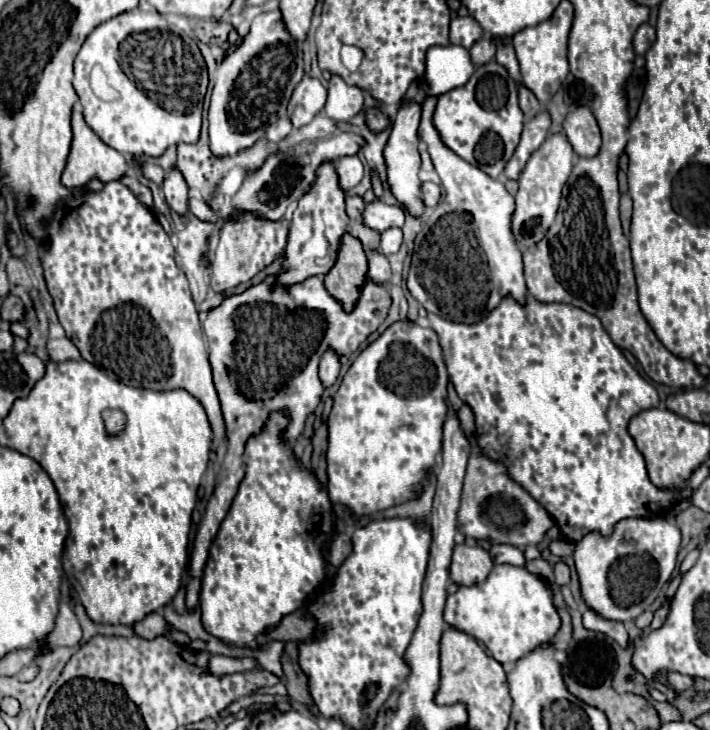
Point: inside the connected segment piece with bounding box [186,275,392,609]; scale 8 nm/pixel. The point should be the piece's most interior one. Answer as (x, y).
(292, 326)

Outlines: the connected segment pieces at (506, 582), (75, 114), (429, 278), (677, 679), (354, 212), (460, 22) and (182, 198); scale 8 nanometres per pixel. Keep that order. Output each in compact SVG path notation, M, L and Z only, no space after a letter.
M494 565L482 585L458 587L454 595L448 595L444 621L448 627L472 635L502 665L512 665L540 643L552 639L560 629L560 617L544 579L512 565Z
M78 103L74 105L74 111L72 111L71 128L73 137L70 148L70 159L68 159L68 163L66 163L66 167L64 167L64 173L62 173L62 185L64 185L64 187L70 187L70 189L72 189L72 187L84 187L84 185L88 185L88 181L92 181L92 179L98 179L98 181L102 181L102 183L120 181L120 179L126 175L126 171L128 171L128 159L126 159L120 151L108 147L108 145L88 127L88 123L86 123L84 117L82 117L82 107L80 107Z
M437 96L422 101L422 119L418 137L428 145L430 159L446 191L442 209L428 211L422 219L422 231L416 235L412 267L408 275L410 295L428 311L458 323L476 323L492 311L502 297L512 295L524 303L526 283L522 273L522 251L512 239L514 197L504 185L488 177L478 167L466 163L444 145L432 123Z
M668 671L666 675L666 681L672 685L672 687L676 687L676 689L690 689L692 687L692 683L694 683L694 679L692 677L688 677L688 675L680 675L680 673L676 673L676 671Z
M346 197L346 213L352 221L360 219L362 217L362 211L364 211L364 201L362 197Z
M456 17L450 21L450 43L462 45L466 49L472 47L482 37L482 27L472 17Z
M176 167L166 173L164 183L162 183L162 191L164 191L168 205L176 213L184 215L188 211L188 185Z

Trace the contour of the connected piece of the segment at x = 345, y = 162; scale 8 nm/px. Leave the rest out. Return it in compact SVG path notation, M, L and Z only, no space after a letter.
M346 155L344 159L336 161L336 171L340 177L340 187L348 191L362 179L362 161L358 159L358 155Z

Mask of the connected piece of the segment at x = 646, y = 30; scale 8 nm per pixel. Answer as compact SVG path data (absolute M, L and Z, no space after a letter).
M642 23L634 35L634 51L638 55L644 55L654 41L656 41L656 29L650 27L648 23Z

